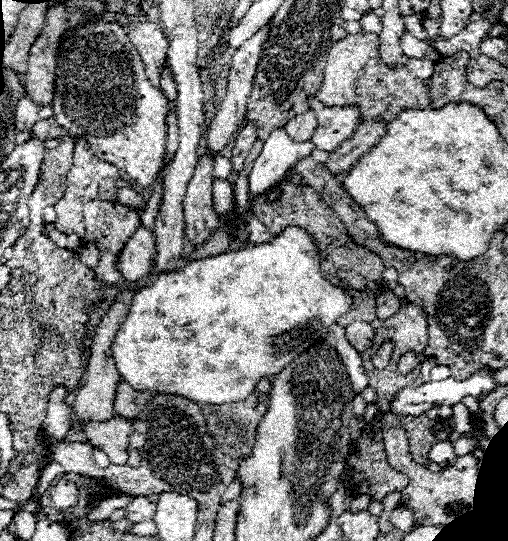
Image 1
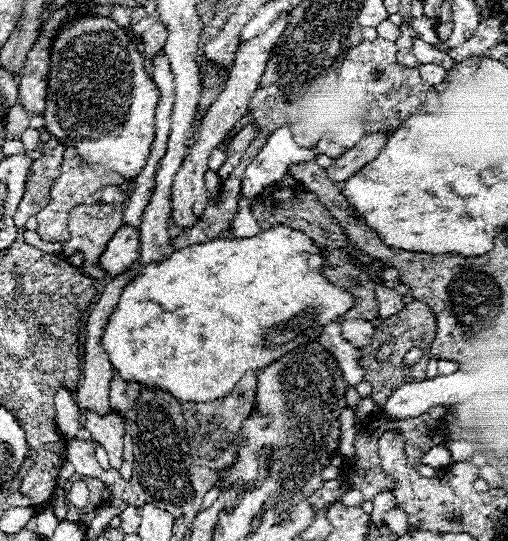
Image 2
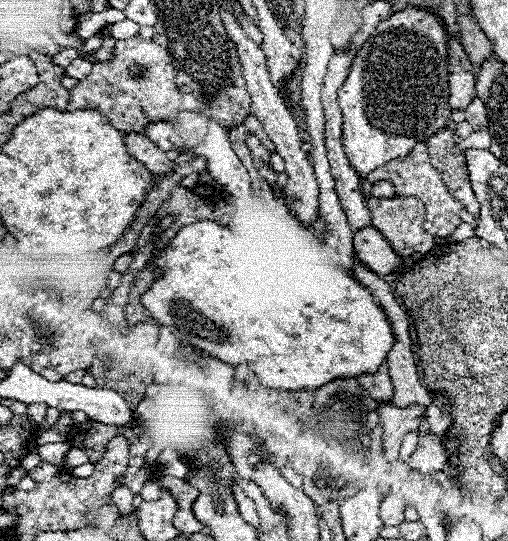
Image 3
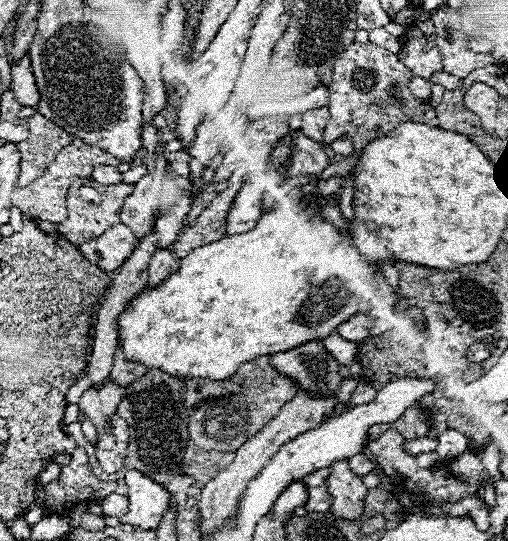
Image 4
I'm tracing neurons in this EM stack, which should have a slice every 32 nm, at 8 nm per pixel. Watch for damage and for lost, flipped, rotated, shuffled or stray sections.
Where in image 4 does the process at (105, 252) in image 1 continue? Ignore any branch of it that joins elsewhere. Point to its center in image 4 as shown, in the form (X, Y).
(84, 220)

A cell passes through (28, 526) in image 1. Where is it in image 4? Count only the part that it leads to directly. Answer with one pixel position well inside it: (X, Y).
(20, 530)

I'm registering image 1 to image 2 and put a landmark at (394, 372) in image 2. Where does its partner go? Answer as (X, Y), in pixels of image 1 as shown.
(392, 377)

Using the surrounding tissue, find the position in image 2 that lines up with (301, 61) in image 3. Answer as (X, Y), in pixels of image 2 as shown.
(198, 57)

